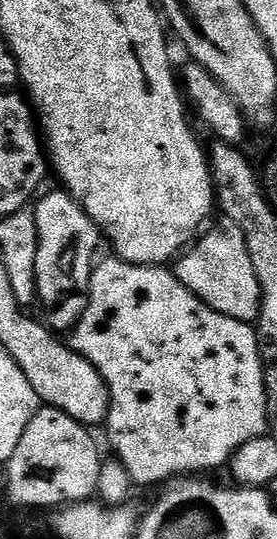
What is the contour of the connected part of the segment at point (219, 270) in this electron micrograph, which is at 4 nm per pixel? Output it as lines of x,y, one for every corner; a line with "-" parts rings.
224,220
222,224
216,229
208,228
174,262
173,272
179,282
189,287
189,291
193,291
193,295
200,297
213,311
229,315
238,321
258,322
261,287
257,283
257,271
253,271
253,259
249,259
245,235
241,235
241,227
231,221

